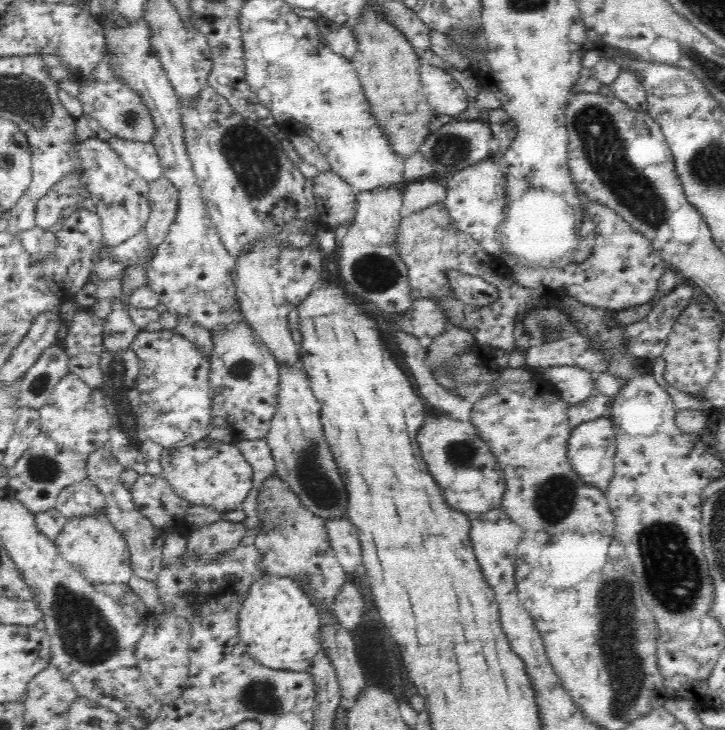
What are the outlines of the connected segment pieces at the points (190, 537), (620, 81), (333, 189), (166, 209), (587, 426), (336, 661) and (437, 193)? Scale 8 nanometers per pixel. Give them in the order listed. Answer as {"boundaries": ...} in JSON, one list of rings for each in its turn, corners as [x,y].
{"boundaries":[[[[220,520],[187,533],[187,548],[201,560],[212,561],[236,548],[246,536],[248,527],[241,522]]],[[[621,69],[620,75],[612,85],[611,94],[629,106],[635,112],[647,112],[647,95],[644,86],[637,78],[636,71]]],[[[334,171],[318,172],[313,180],[319,219],[322,224],[338,228],[353,223],[357,214],[356,195],[352,187]]],[[[166,176],[149,182],[148,195],[151,212],[144,226],[148,244],[157,246],[166,238],[168,231],[178,214],[179,192]]],[[[607,416],[583,422],[576,425],[568,440],[568,460],[576,456],[582,448],[610,448],[617,446],[615,428],[612,427],[612,419]]],[[[317,609],[317,612],[319,613],[321,623],[321,648],[326,651],[327,657],[331,660],[331,663],[336,669],[340,689],[343,691],[341,693],[342,697],[356,700],[358,696],[360,696],[360,691],[366,688],[366,678],[360,667],[360,662],[358,662],[353,634],[345,630],[330,611],[326,611],[326,609]]],[[[432,179],[414,181],[403,186],[403,207],[401,213],[404,216],[412,212],[422,212],[428,205],[444,201],[446,187]]]]}

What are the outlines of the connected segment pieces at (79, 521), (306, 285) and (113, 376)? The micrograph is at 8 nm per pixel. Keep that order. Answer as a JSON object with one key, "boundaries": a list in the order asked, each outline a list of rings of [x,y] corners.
{"boundaries":[[[[88,514],[67,519],[54,543],[64,560],[94,585],[127,584],[133,576],[126,539],[106,514]]],[[[268,237],[267,239],[254,241],[241,254],[235,260],[235,287],[240,312],[244,313],[246,322],[254,331],[254,334],[260,339],[260,342],[264,343],[264,346],[270,349],[279,365],[296,367],[295,364],[298,360],[301,360],[301,355],[297,352],[300,346],[296,344],[291,335],[288,316],[292,308],[296,308],[300,302],[304,302],[304,298],[312,292],[312,288],[316,288],[316,284],[319,284],[320,278],[322,278],[322,260],[324,260],[324,254],[326,253],[320,247],[317,238],[314,238],[304,248],[294,248],[280,243],[276,237]]],[[[118,350],[101,353],[100,369],[104,375],[102,391],[106,396],[106,410],[110,415],[110,428],[108,447],[112,455],[125,469],[136,471],[139,475],[163,476],[163,468],[160,463],[163,446],[156,444],[149,436],[146,436],[145,423],[142,424],[142,412],[140,412],[140,391],[136,386],[139,373],[138,356],[134,350]]]]}

